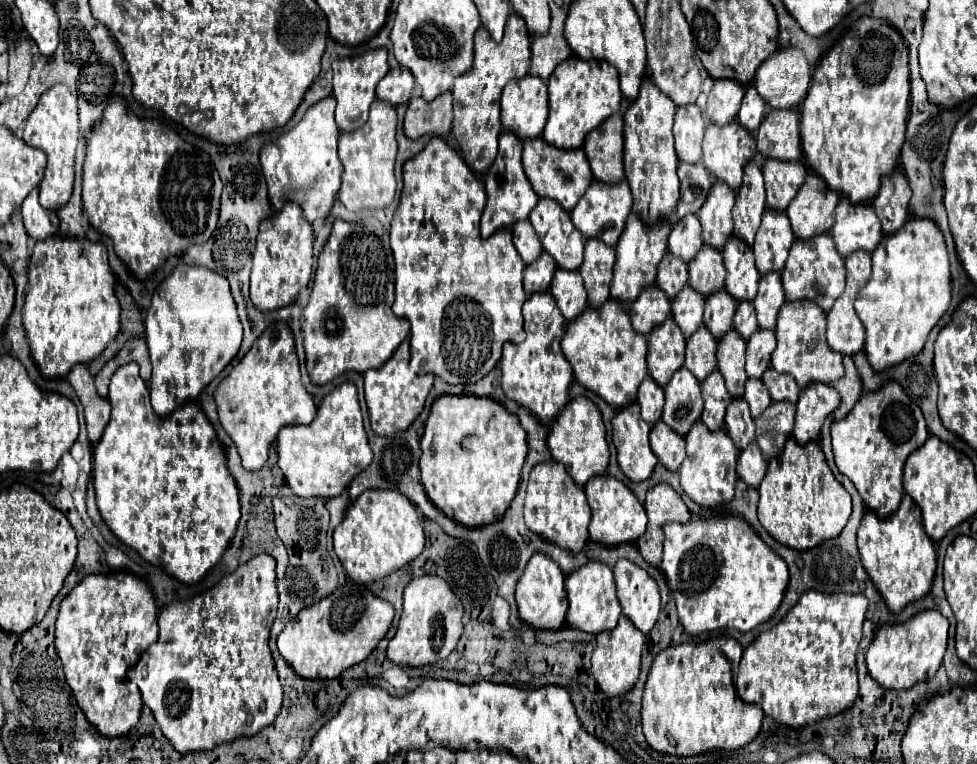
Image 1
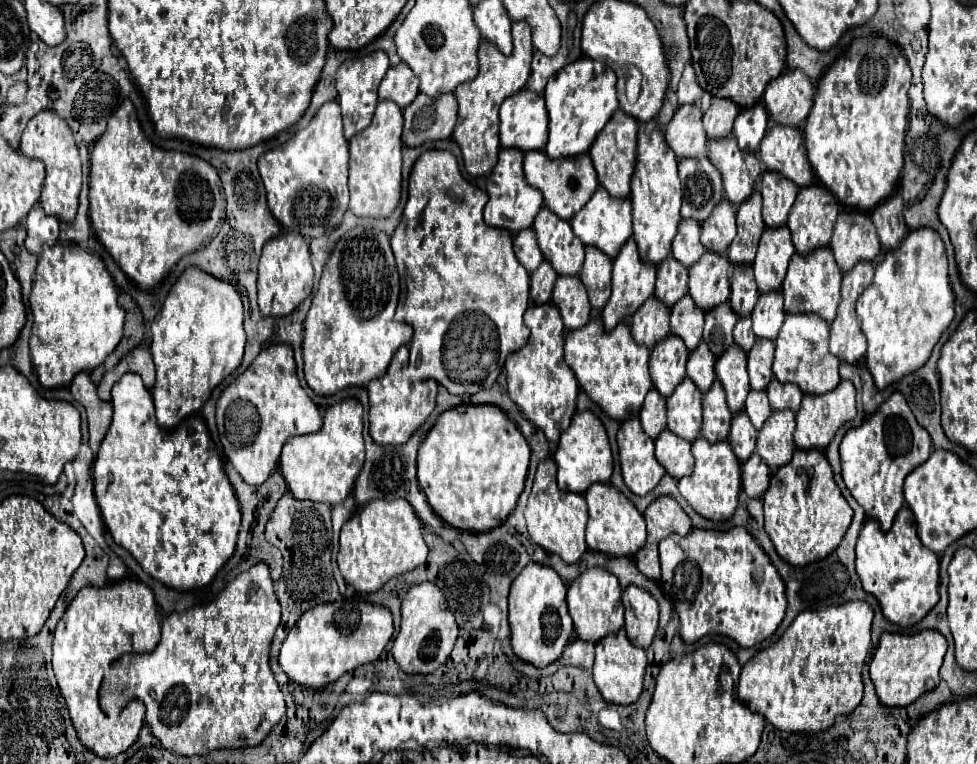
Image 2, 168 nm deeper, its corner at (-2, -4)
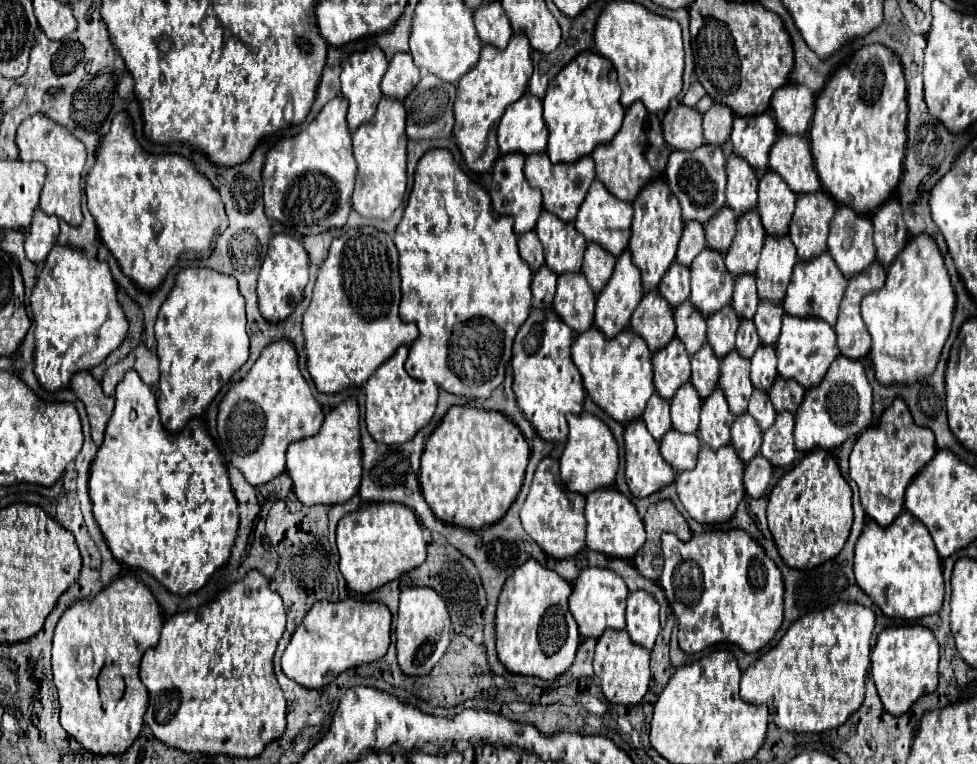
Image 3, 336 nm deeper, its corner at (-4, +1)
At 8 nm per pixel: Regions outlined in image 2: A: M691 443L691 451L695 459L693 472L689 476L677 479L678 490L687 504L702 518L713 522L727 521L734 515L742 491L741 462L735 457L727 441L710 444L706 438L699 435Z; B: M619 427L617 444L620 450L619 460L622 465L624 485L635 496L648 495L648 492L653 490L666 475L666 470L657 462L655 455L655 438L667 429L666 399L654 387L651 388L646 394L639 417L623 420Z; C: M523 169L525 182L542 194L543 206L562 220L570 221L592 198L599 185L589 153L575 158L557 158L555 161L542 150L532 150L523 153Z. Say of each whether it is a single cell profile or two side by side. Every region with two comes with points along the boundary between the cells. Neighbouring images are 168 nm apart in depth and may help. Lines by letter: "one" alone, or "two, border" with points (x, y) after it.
A: one
B: two, border (639, 417), (641, 428), (654, 440)
C: one

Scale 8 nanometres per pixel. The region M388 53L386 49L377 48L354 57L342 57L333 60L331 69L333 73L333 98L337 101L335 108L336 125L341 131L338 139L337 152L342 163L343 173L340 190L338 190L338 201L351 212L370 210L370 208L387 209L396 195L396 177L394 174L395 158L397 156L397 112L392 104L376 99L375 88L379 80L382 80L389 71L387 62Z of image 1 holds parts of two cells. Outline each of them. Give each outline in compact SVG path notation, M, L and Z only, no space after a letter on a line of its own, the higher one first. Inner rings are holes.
M377 48L354 57L342 57L333 60L331 69L333 73L333 98L337 101L335 108L336 125L341 132L359 130L369 118L371 104L376 99L375 88L389 71L386 49Z
M375 99L369 110L369 118L359 130L341 132L337 152L342 163L343 173L338 201L351 212L370 210L370 208L387 209L396 195L396 177L394 174L397 156L397 112L392 104Z

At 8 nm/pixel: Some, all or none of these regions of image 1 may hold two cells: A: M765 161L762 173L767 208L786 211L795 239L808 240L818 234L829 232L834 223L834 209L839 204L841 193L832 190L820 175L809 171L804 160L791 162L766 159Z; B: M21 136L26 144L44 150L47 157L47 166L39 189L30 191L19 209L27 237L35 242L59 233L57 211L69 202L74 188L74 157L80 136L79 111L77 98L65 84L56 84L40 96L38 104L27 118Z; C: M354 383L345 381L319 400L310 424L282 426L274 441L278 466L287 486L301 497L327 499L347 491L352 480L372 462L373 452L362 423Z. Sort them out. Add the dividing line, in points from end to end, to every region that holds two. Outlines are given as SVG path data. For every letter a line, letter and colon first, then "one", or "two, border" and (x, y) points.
A: two, border (808, 170), (796, 193), (789, 201), (786, 210)
B: two, border (39, 189), (39, 202), (47, 209), (56, 211)
C: one

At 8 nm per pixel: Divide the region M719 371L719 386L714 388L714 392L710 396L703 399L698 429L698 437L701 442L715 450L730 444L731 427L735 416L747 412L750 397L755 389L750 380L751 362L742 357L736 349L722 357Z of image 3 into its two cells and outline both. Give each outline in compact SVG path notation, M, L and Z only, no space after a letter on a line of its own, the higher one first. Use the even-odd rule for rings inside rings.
M734 349L722 357L719 371L719 386L725 393L732 415L747 412L755 389L750 380L751 362Z
M716 386L714 392L703 399L698 437L708 448L723 448L723 445L730 444L734 420L735 416L730 412L723 389Z

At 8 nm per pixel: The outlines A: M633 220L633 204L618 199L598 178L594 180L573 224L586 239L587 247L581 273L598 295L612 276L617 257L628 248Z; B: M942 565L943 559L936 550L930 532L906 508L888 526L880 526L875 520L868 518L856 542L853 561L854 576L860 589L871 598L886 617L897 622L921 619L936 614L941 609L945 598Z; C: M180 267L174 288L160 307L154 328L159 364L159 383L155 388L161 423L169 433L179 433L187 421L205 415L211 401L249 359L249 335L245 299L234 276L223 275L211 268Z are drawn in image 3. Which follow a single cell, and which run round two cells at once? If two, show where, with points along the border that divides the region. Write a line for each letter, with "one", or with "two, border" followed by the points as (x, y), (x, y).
A: two, border (587, 242), (591, 241), (599, 244), (616, 258)
B: one
C: one

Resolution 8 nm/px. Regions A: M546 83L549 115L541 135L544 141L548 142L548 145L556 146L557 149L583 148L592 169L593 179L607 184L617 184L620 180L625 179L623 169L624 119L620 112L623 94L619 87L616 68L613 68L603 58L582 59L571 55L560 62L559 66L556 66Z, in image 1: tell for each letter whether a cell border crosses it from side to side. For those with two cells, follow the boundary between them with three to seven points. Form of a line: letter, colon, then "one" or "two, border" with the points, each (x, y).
A: two, border (619, 111), (612, 113), (597, 125), (584, 138), (582, 147)

